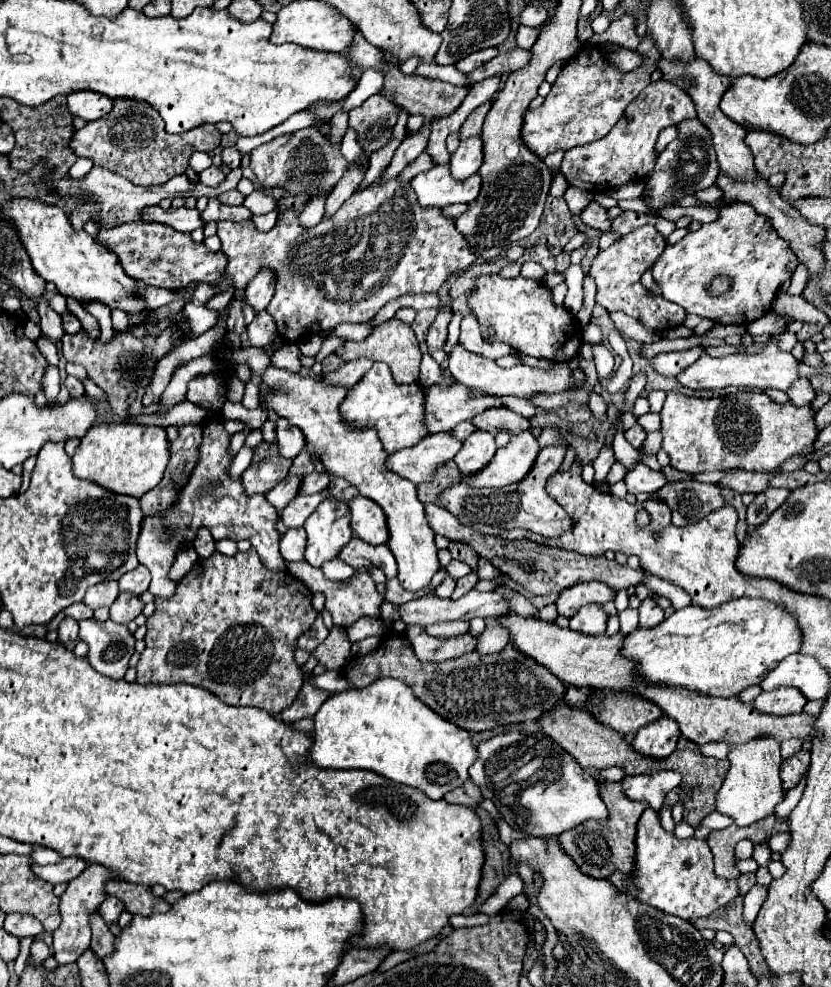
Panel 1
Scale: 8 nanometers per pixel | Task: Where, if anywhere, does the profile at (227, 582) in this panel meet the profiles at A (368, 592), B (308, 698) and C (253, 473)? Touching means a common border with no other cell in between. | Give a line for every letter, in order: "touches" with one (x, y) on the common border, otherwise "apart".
A: touches (301, 581)
B: touches (293, 699)
C: apart

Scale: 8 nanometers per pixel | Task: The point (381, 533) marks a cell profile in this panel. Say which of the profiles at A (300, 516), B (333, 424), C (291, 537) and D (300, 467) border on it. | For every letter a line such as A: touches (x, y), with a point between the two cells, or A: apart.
A: apart
B: touches (383, 512)
C: apart
D: apart

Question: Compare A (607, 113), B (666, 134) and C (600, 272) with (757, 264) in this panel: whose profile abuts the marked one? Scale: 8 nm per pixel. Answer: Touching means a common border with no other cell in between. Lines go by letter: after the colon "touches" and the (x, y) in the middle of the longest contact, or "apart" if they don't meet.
A: apart
B: apart
C: touches (675, 302)

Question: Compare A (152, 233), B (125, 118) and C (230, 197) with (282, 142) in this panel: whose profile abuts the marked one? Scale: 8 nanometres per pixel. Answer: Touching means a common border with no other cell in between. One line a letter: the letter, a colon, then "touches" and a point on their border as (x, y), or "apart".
A: apart
B: apart
C: apart

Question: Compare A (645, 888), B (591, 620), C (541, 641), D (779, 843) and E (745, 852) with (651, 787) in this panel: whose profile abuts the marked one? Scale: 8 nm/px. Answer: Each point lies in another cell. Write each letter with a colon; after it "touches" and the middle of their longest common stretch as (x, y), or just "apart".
A: touches (652, 808)
B: apart
C: apart
D: apart
E: apart

